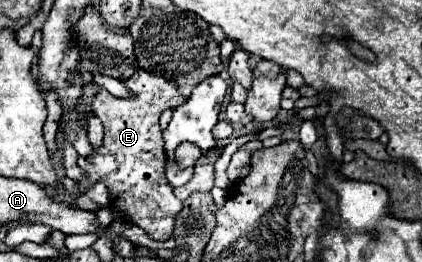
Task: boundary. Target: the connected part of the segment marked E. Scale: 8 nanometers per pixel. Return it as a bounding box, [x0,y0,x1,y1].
[61,90,181,240]

